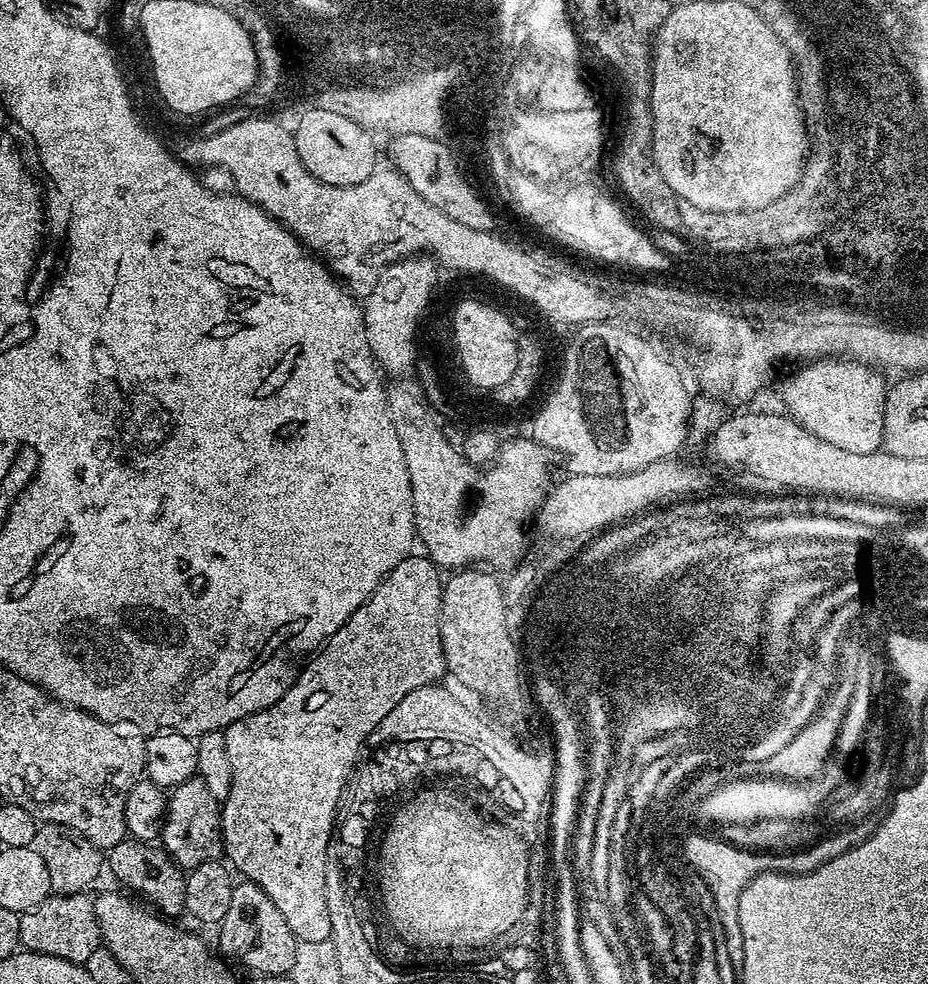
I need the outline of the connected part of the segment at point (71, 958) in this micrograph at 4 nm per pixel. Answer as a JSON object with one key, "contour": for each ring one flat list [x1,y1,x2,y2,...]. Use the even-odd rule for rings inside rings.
{"contour":[[83,892,69,896,53,894,38,902,38,906,30,906,30,910,20,913,20,943,27,951,84,966,90,954,102,944,93,897]]}

